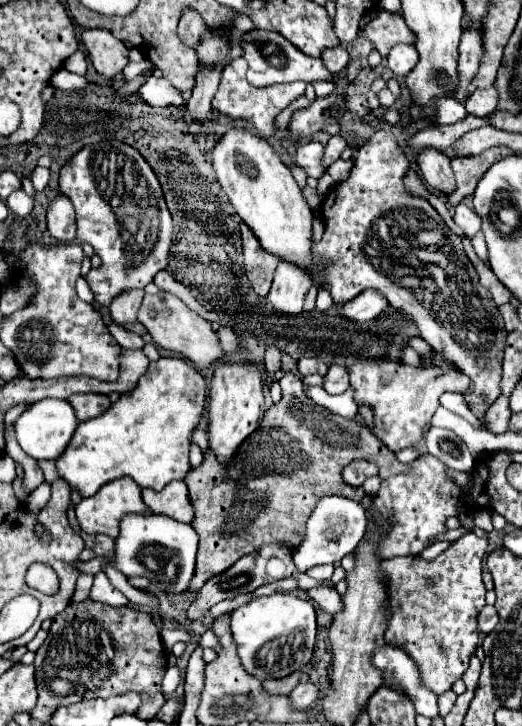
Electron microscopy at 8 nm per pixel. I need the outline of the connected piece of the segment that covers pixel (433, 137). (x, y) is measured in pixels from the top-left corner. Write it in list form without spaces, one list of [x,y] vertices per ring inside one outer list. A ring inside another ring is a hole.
[[[467,116],[463,122],[457,122],[453,126],[431,126],[431,128],[423,128],[421,132],[417,132],[413,136],[411,146],[415,150],[419,150],[419,148],[437,148],[439,152],[443,152],[455,140],[459,140],[463,134],[467,134],[469,130],[481,128],[481,126],[487,126],[487,122],[483,118]]]

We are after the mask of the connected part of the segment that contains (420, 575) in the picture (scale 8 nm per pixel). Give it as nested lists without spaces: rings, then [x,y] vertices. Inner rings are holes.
[[[465,534],[435,560],[405,556],[381,562],[383,572],[389,576],[387,604],[393,610],[385,640],[413,656],[421,682],[435,694],[451,690],[469,668],[469,660],[477,650],[477,612],[485,606],[485,586],[481,580],[485,552],[485,538]]]

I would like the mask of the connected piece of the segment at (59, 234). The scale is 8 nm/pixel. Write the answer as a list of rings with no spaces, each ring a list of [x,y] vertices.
[[[57,194],[49,202],[49,212],[47,212],[47,226],[49,234],[57,244],[69,244],[75,240],[75,212],[73,204],[69,204],[69,198],[63,194]]]

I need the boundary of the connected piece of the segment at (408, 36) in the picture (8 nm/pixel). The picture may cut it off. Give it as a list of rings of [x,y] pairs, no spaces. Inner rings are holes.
[[[381,12],[373,22],[369,22],[365,36],[381,56],[387,56],[397,44],[413,44],[413,32],[409,32],[405,20],[389,12]]]

